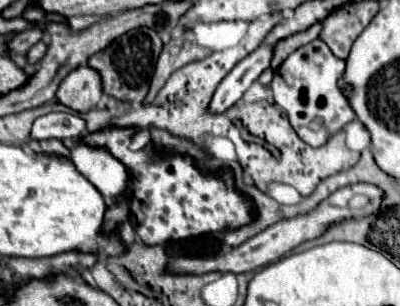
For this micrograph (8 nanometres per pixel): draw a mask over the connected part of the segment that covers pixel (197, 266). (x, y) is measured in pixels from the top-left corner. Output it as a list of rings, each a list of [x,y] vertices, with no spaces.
[[[353,184],[353,186],[339,188],[337,192],[333,192],[327,200],[323,200],[309,214],[297,216],[297,218],[289,218],[289,220],[281,220],[281,222],[269,226],[265,232],[253,236],[245,244],[233,248],[225,256],[213,256],[213,258],[169,258],[169,262],[165,266],[165,272],[167,274],[207,274],[207,272],[243,274],[243,272],[251,272],[255,268],[267,266],[271,262],[277,262],[283,254],[287,254],[289,250],[293,250],[301,242],[321,236],[333,222],[341,222],[341,220],[347,220],[347,218],[361,218],[361,216],[373,214],[379,208],[379,204],[381,204],[381,194],[383,192],[379,188],[375,188],[375,186],[371,186],[371,184]]]

